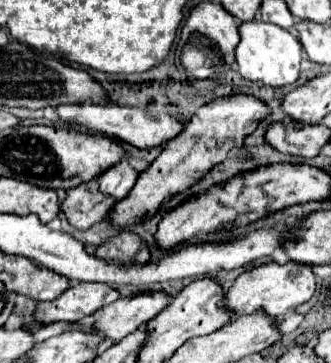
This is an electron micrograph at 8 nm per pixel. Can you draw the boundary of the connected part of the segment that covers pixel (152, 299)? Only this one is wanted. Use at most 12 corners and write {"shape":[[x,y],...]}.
{"shape":[[145,292],[93,312],[93,328],[111,342],[145,326],[169,304]]}

